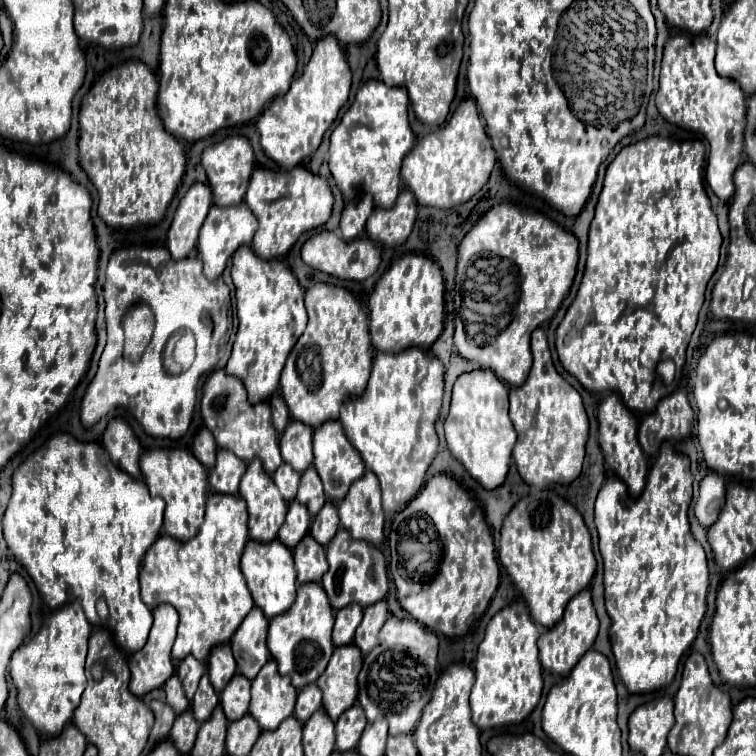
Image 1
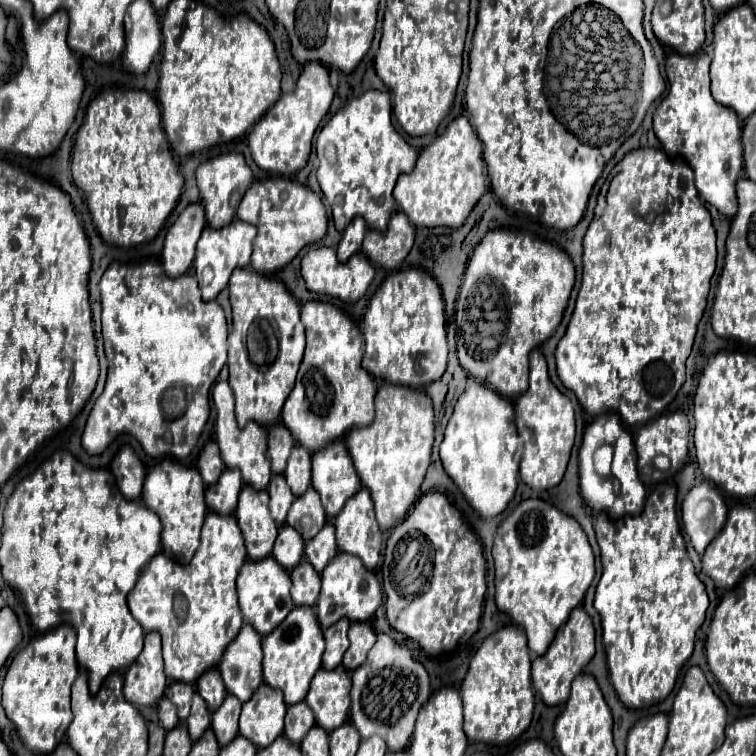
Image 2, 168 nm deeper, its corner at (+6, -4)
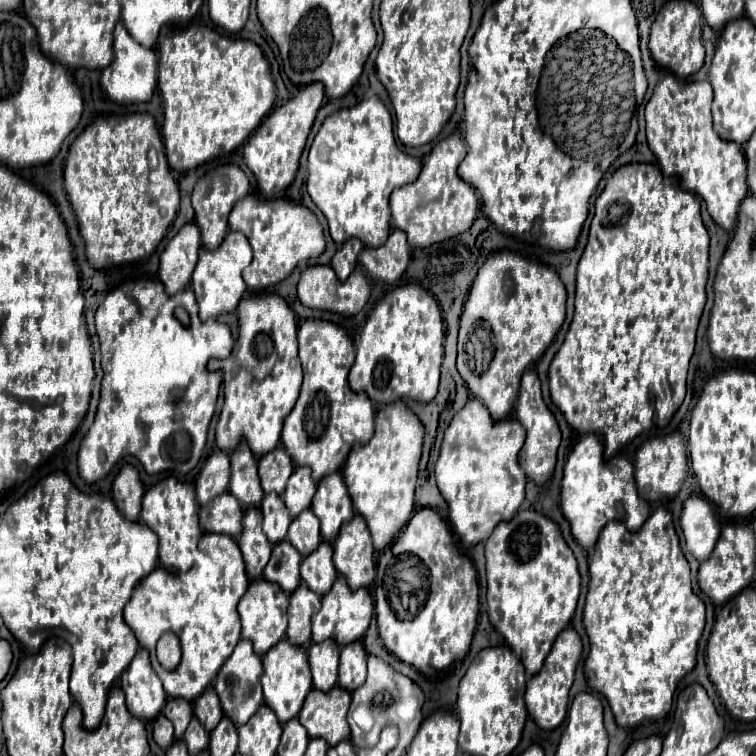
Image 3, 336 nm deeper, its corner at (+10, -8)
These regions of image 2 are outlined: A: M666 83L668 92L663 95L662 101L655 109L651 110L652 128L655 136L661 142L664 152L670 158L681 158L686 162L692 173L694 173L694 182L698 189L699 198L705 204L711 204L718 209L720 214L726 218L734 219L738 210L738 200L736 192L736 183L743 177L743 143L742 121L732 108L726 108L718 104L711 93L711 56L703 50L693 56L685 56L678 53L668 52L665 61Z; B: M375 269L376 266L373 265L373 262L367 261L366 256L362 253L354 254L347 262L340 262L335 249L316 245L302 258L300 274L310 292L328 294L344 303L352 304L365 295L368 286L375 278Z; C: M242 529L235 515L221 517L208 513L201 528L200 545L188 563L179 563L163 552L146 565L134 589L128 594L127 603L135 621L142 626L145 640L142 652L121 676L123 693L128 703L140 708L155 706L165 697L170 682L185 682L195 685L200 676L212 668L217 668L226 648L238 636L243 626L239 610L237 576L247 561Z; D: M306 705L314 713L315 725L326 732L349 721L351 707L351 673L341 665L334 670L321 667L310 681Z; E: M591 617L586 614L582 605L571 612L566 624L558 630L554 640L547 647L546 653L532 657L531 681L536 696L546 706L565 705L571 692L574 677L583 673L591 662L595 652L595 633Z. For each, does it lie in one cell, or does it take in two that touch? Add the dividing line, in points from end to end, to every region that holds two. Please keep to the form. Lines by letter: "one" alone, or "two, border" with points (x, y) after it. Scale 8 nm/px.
A: one
B: one
C: two, border (145, 634), (155, 632), (160, 638), (163, 671), (169, 682)
D: one
E: one

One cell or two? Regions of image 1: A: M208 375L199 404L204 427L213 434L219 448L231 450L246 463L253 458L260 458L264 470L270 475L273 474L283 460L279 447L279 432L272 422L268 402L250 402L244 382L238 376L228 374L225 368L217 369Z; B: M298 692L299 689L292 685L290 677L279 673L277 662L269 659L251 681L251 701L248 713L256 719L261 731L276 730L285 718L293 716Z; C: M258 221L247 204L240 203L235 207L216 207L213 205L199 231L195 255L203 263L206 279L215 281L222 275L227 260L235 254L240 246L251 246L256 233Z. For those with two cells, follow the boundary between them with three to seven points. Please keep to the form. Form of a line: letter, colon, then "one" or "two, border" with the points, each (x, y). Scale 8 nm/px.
A: one
B: one
C: one

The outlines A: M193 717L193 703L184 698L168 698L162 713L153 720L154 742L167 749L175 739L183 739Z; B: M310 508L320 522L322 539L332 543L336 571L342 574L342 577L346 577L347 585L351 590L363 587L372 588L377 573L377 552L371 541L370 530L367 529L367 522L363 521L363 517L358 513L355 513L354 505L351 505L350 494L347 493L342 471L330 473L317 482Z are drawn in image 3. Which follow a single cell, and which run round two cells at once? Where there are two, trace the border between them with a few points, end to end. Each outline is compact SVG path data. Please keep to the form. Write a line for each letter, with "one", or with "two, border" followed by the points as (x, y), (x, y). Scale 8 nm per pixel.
A: two, border (163, 713), (173, 728), (173, 736), (175, 738)
B: two, border (355, 513), (340, 528), (330, 542)

